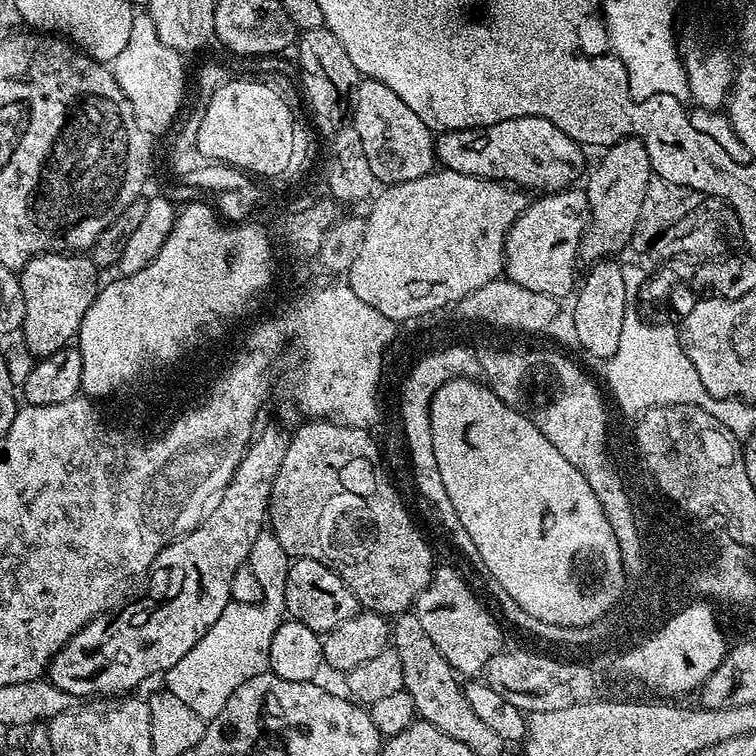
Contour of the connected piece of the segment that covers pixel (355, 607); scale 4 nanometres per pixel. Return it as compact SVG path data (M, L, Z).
M299 557L288 568L286 594L284 595L285 613L300 624L304 624L321 636L327 635L335 626L356 616L360 610L357 598L349 590L335 571L320 560Z

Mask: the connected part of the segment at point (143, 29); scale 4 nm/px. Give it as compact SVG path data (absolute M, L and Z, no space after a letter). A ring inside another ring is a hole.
M140 10L133 15L130 38L122 54L110 61L110 67L122 94L126 94L132 104L134 118L138 118L149 134L164 132L172 123L177 123L176 115L184 100L184 60L181 53L175 52L166 46L166 42L162 42L162 38L158 38L154 18L147 11Z

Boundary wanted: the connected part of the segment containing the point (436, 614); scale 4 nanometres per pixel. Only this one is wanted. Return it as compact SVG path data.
M437 567L426 590L418 594L414 613L453 672L464 678L476 678L505 647L504 636L500 633L501 621L489 608L476 597L475 590L454 569Z

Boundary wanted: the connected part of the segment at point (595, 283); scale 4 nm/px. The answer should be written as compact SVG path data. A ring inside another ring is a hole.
M612 258L597 260L591 265L588 277L579 285L575 293L576 305L572 308L572 332L584 352L589 352L599 362L608 361L618 349L624 316L630 310L630 295L626 292L622 267Z

